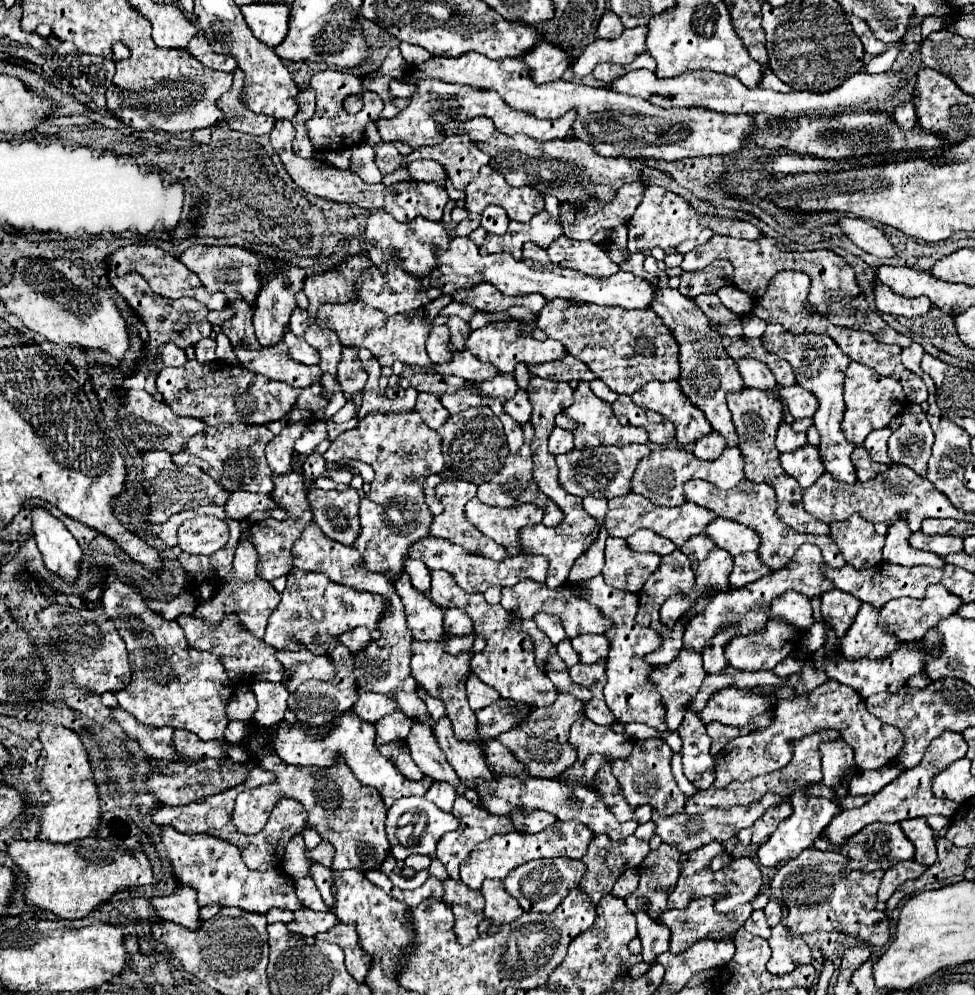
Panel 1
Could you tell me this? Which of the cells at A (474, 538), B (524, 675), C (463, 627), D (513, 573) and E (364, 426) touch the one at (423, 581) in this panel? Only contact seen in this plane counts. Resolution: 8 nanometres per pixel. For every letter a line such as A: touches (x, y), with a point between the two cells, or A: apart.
A: apart
B: touches (430, 582)
C: apart
D: touches (421, 561)
E: touches (402, 565)

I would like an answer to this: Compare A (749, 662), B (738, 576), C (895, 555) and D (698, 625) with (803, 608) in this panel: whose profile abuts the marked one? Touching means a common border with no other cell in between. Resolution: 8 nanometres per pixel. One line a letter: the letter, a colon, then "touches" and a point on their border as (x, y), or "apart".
A: touches (788, 622)
B: apart
C: apart
D: touches (788, 591)

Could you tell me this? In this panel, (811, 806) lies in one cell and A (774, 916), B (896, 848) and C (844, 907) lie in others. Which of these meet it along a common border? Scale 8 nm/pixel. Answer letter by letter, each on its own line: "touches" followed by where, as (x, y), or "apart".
A: apart
B: touches (816, 839)
C: touches (799, 854)

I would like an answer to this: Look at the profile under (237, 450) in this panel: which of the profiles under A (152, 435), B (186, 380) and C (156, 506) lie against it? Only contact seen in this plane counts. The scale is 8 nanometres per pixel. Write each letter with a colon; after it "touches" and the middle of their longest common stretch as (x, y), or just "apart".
A: touches (189, 439)
B: touches (236, 422)
C: touches (202, 470)

